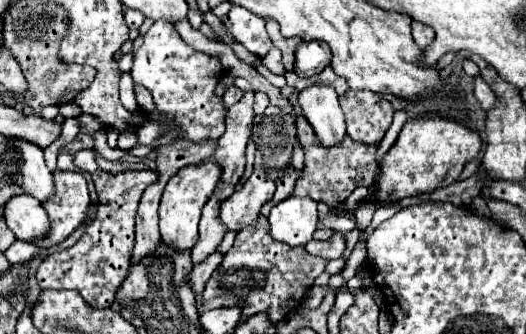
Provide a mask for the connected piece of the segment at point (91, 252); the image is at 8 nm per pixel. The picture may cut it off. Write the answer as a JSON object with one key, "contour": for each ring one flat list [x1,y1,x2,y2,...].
{"contour":[[84,149,74,153,74,165,88,171,94,179,98,191,98,213,96,219,88,225,84,235,76,241,74,247,58,251,42,261,36,273,40,289,76,289,84,301,92,307,108,307,114,301,114,291,120,287,122,279,128,273,132,247,134,247,134,217,138,201,146,185,156,181,156,173,146,171,124,171,118,175,106,173,96,163,96,151]]}

